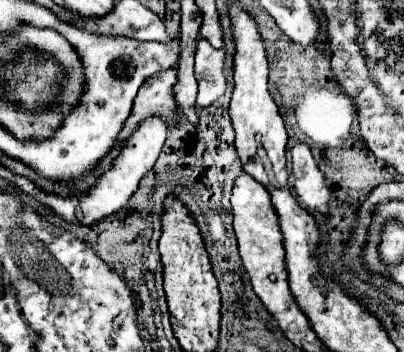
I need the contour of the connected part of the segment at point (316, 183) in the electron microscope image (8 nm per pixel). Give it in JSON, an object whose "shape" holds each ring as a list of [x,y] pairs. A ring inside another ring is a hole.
{"shape":[[[298,143],[292,147],[292,175],[294,175],[294,193],[300,205],[308,209],[326,207],[330,201],[330,185],[326,185],[322,171],[318,169],[310,147]]]}

